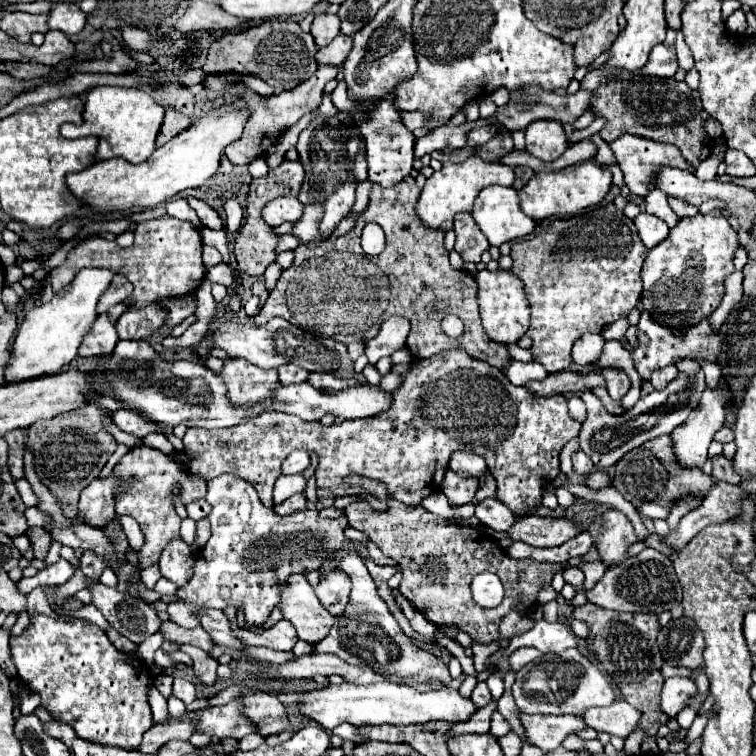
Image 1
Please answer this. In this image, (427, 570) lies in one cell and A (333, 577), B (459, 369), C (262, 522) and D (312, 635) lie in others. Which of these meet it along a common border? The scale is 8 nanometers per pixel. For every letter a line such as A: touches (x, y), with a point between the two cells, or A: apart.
A: apart
B: touches (406, 503)
C: touches (347, 519)
D: apart

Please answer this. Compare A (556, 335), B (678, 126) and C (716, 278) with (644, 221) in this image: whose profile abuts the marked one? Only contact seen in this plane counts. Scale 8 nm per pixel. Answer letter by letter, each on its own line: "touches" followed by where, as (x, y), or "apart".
A: touches (639, 235)
B: apart
C: touches (661, 241)

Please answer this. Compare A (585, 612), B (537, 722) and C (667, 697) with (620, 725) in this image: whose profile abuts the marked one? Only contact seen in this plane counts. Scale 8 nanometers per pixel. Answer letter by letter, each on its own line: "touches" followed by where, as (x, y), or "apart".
A: touches (633, 707)
B: touches (585, 721)
C: apart

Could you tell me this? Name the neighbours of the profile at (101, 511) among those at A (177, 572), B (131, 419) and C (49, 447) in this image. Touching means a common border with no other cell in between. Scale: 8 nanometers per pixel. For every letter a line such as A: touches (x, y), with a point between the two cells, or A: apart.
A: apart
B: apart
C: touches (80, 495)

